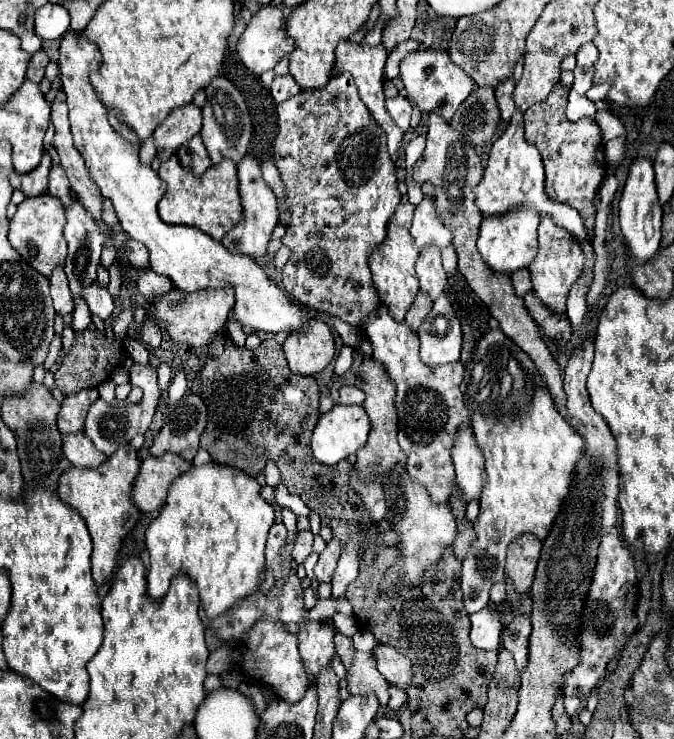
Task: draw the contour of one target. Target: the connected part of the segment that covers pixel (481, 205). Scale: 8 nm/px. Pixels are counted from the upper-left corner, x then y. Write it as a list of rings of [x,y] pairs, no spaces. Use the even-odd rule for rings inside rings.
[[[515,110],[509,128],[503,132],[503,136],[499,136],[491,148],[489,154],[489,164],[485,168],[483,180],[479,182],[479,186],[475,188],[475,204],[481,210],[483,216],[503,216],[511,210],[517,208],[533,208],[537,210],[541,216],[551,216],[551,220],[567,230],[581,246],[583,254],[585,254],[585,266],[583,272],[591,274],[593,270],[593,246],[587,238],[583,220],[579,216],[579,212],[575,212],[571,206],[563,206],[561,202],[551,202],[543,190],[543,164],[539,158],[539,150],[525,142],[523,136],[523,114],[519,110]]]

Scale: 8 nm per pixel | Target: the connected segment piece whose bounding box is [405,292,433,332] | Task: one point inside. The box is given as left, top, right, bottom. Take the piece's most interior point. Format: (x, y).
(422, 305)

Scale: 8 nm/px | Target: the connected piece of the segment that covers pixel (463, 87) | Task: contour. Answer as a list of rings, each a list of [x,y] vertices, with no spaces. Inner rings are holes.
[[[417,50],[405,56],[401,62],[401,78],[405,86],[405,96],[409,102],[413,102],[423,114],[439,114],[443,120],[451,122],[455,110],[463,100],[471,94],[473,82],[447,58],[445,50]]]

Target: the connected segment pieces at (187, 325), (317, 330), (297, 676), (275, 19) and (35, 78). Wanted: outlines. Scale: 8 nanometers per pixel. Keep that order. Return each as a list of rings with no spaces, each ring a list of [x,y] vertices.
[[[171,290],[165,296],[155,298],[151,314],[157,320],[159,328],[163,328],[173,342],[183,342],[193,348],[203,348],[205,344],[209,344],[213,334],[227,324],[233,304],[235,304],[235,294],[231,294],[231,290],[197,290],[197,292]]]
[[[311,320],[305,328],[289,334],[283,352],[293,374],[315,376],[335,358],[335,340],[325,322]]]
[[[273,618],[255,622],[255,626],[243,636],[239,644],[241,670],[253,681],[263,682],[275,690],[275,694],[285,702],[299,702],[307,692],[307,672],[303,670],[303,660],[297,652],[297,636],[285,630],[285,624]]]
[[[273,4],[269,6],[263,6],[259,8],[259,12],[253,14],[253,18],[247,22],[247,28],[245,32],[241,34],[239,38],[239,44],[237,44],[237,54],[241,58],[241,62],[253,72],[253,74],[263,74],[271,68],[275,68],[275,64],[279,60],[283,60],[293,48],[293,38],[287,36],[287,30],[285,30],[285,12]]]
[[[41,50],[39,54],[35,54],[35,56],[31,58],[29,68],[27,68],[27,78],[29,78],[31,82],[39,84],[39,82],[43,80],[43,76],[45,76],[45,66],[47,66],[47,64],[49,64],[49,56]]]

